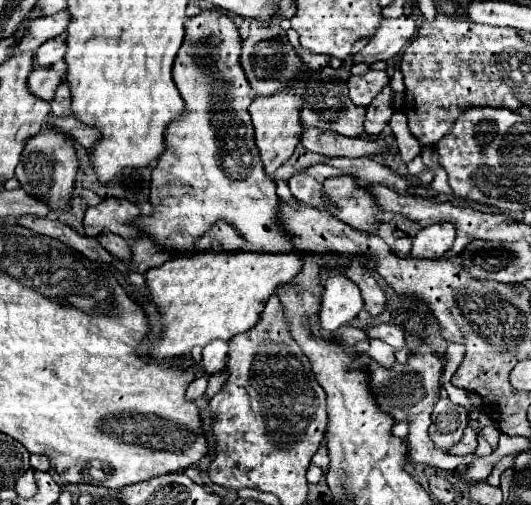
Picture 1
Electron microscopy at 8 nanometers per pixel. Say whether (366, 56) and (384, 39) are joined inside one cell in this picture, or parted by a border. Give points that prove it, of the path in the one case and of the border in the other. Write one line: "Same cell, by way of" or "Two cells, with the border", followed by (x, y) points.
Same cell, by way of (374, 51)

